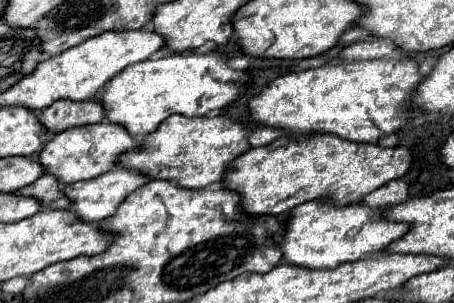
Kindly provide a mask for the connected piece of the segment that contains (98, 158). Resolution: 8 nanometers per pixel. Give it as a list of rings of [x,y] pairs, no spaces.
[[[100,122],[96,126],[84,126],[84,130],[66,130],[56,134],[38,154],[38,162],[44,166],[48,174],[58,178],[60,184],[72,184],[88,178],[96,178],[96,174],[104,174],[118,164],[118,154],[136,148],[138,142],[120,126]]]

